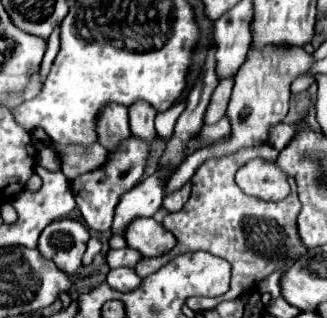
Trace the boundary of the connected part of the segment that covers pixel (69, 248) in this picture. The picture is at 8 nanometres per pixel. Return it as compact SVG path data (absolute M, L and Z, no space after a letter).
M73 218L53 220L39 236L37 250L53 260L63 272L71 274L81 268L81 258L87 248L89 228Z

